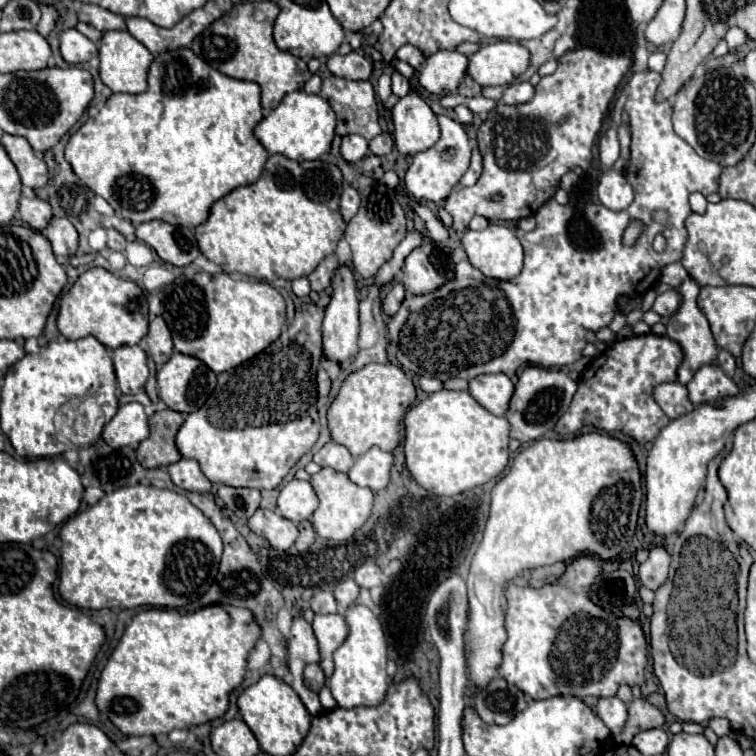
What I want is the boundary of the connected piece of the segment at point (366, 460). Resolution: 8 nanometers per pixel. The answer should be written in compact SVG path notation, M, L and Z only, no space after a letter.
M370 448L366 454L356 458L354 466L348 472L348 478L358 486L370 488L372 492L384 490L390 480L390 466L392 466L390 452L382 452L380 448Z

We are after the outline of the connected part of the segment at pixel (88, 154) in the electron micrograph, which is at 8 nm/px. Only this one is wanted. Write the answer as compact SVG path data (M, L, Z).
M178 48L154 56L146 92L112 94L98 116L88 118L70 136L64 156L74 174L134 226L150 220L198 226L208 218L208 210L218 198L258 180L268 158L266 148L252 134L260 120L260 86L256 82L230 78L208 66L192 50Z

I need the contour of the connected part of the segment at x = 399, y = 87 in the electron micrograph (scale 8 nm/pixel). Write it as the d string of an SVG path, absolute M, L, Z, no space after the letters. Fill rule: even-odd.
M398 72L392 74L392 92L394 92L394 96L406 96L410 92L408 80Z

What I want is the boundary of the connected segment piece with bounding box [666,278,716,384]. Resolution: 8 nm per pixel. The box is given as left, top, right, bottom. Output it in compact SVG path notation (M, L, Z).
M686 278L686 280L682 280L682 284L678 286L678 292L680 292L682 302L680 302L680 308L676 310L676 314L672 314L672 318L670 318L668 326L666 326L666 336L668 336L670 340L678 342L680 348L682 348L684 358L682 358L682 364L680 364L680 368L678 368L678 382L680 382L680 384L686 384L686 382L690 382L692 374L694 374L700 366L710 364L710 362L716 362L716 344L714 344L714 338L712 338L708 320L706 320L706 316L702 314L702 310L700 310L698 304L696 304L696 298L698 298L698 292L700 292L698 284L696 284L692 278Z

